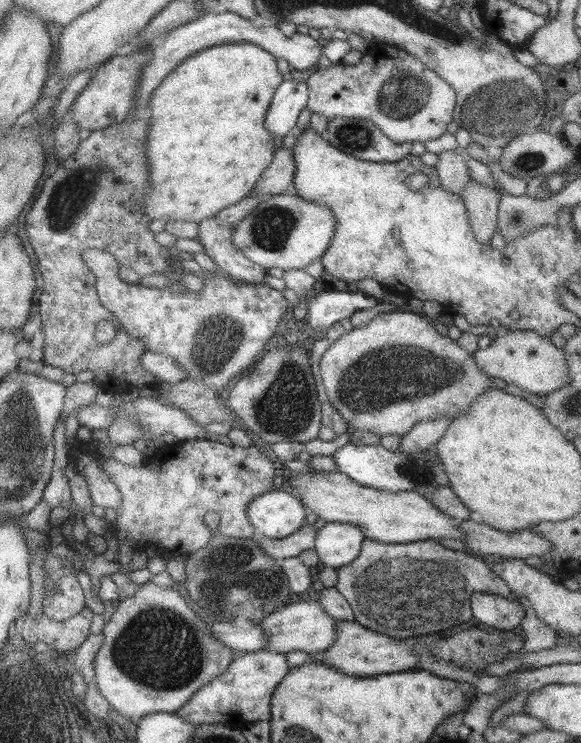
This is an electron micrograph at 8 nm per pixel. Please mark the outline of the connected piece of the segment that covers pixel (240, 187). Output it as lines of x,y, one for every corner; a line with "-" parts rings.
231,42
231,44
217,44
217,46
208,47
200,52
193,53
192,56
183,60
173,71
169,72
161,84
153,90
146,105
147,108
151,109
151,118
147,119
149,127
147,140
145,140
145,144
147,144
145,146
147,156
145,157
147,157
147,163
149,163
150,192
139,204
139,212
143,211
148,220
181,220
200,223
201,220
217,214
219,210
245,199
252,192
261,172
271,164
274,155
274,136
265,129
263,122
273,94
282,81
283,78
277,69
276,59
269,52
251,42

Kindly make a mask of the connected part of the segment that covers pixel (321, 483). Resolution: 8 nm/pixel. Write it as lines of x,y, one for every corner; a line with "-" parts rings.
300,472
290,473
287,479
292,493
299,497
307,512
317,514
325,522
349,523
361,530
364,539
383,544
406,544
417,540
455,539
463,542
466,534
460,530
462,520
451,518
439,511
419,492
377,490
361,486
345,473

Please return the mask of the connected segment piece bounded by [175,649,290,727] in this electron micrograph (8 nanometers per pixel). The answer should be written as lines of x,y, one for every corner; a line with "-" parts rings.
263,649
238,654
223,674
203,684
175,714
194,725
224,724
239,727
255,721
268,721
273,690
289,670
285,653

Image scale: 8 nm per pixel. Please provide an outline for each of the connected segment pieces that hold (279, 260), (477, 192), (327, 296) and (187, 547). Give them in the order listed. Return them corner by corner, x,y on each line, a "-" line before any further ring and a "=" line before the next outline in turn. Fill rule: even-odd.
279,193
263,195
257,207
237,222
231,234
231,243
260,267
299,270
323,256
333,232
335,219
327,206
306,202
299,196
=
471,179
471,181
467,181
466,186
461,190
460,198
467,211
467,216
470,218
469,225
471,225
473,237
479,243
491,242
491,236
496,228
497,208
500,200
498,192
496,192
495,188
480,186
477,181
=
360,290
310,293
302,301
306,306
307,325
311,328
307,343
313,341
316,331
327,330
337,321
347,319
353,312
371,308
379,302
=
205,438
201,440
183,440
176,443
158,446
153,455
147,458
141,466
129,466
121,464
113,458
106,458
101,462
100,468
107,478
118,488
121,493
121,506
115,510
115,533
109,532
107,537
119,537
134,542
135,550
145,550
156,545
160,552
181,556
204,548
214,534
203,523
203,516
207,512
216,512
219,515
217,533
230,538
250,539
254,529
247,519
247,504
273,488
273,471
276,466
257,449
256,445
235,447
223,439
-
153,534
152,543
140,546
139,541
146,542

